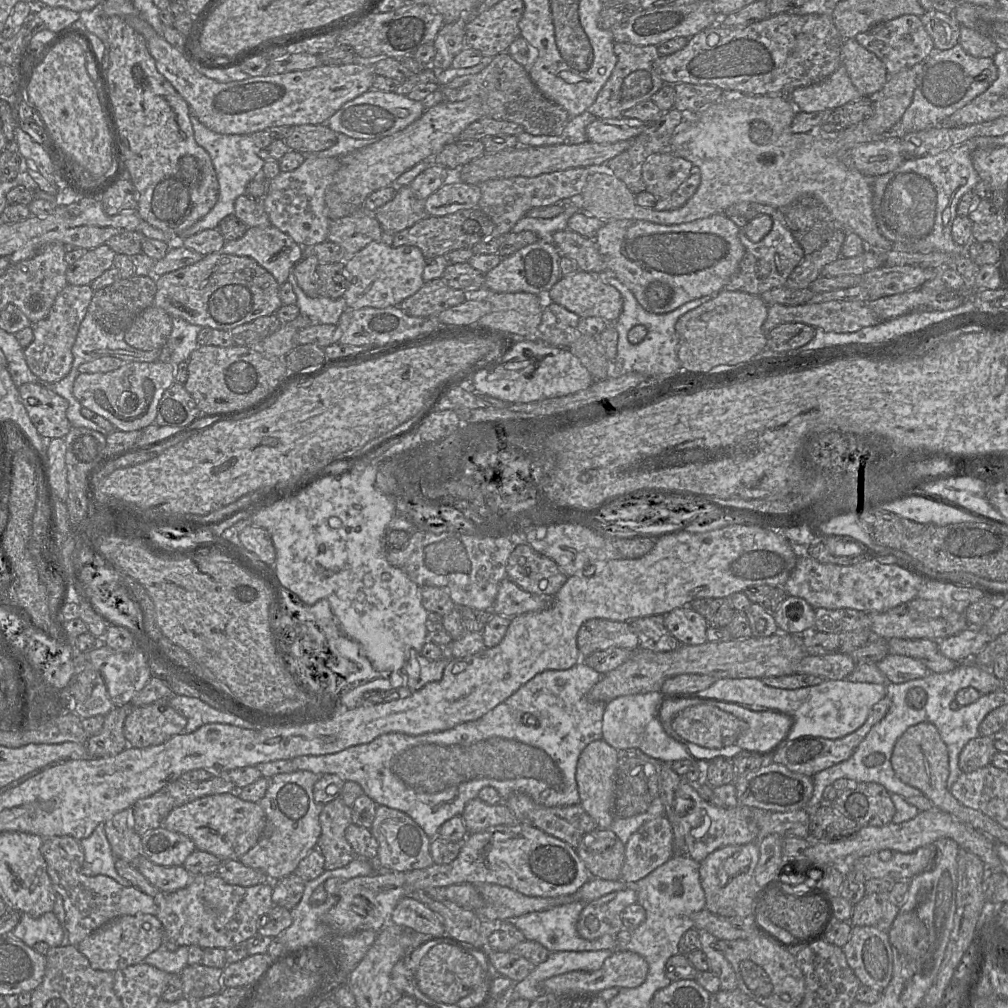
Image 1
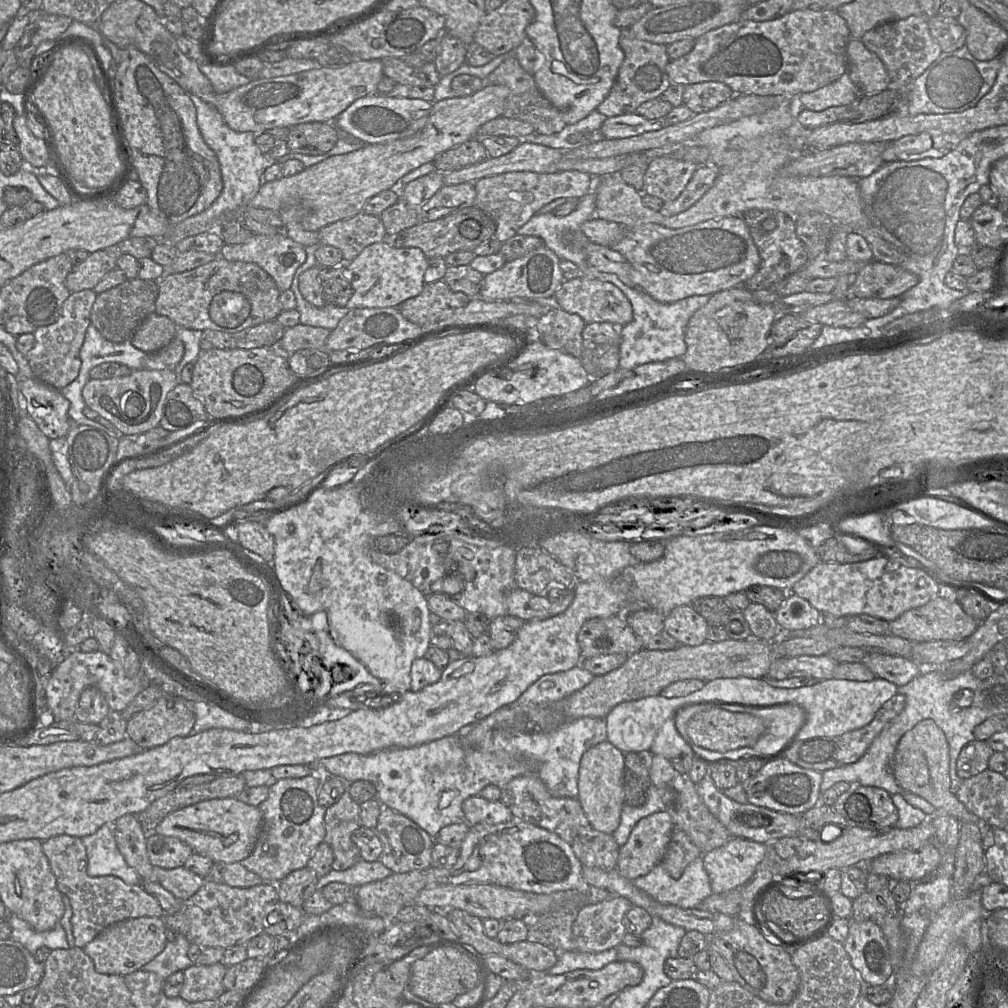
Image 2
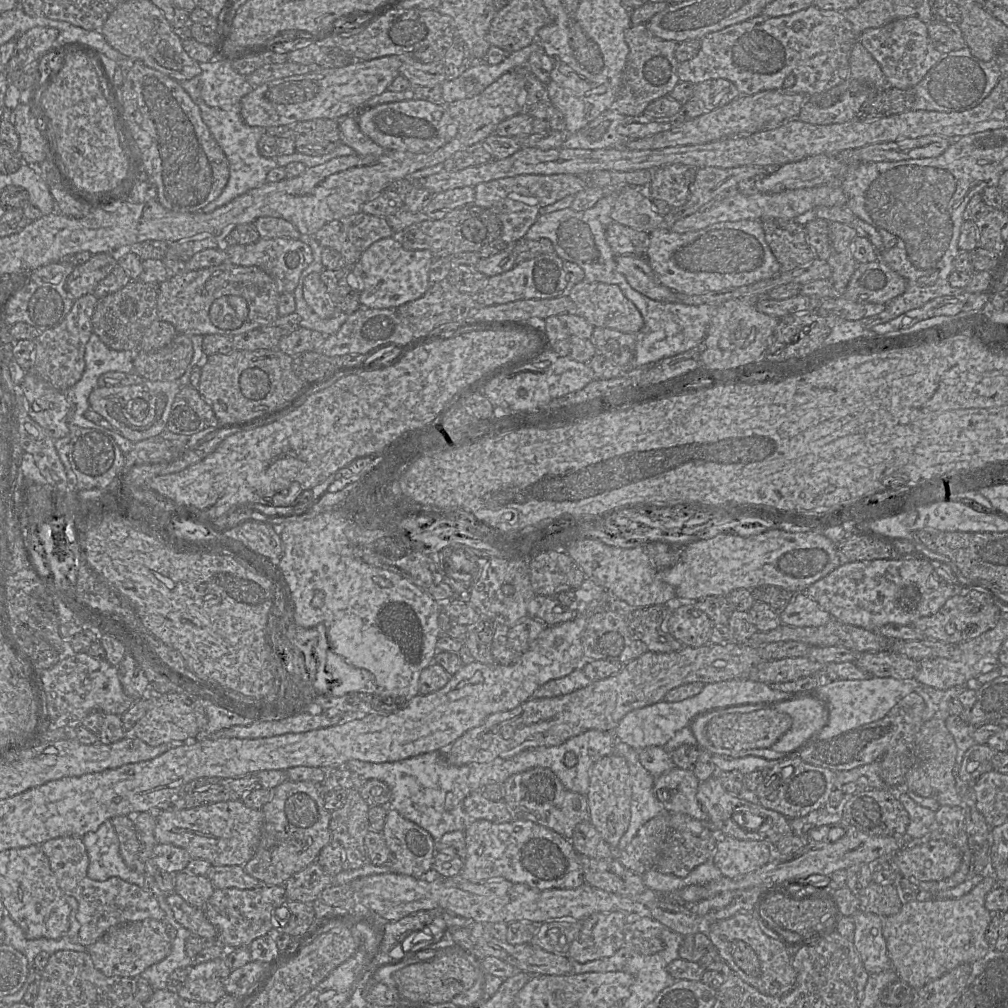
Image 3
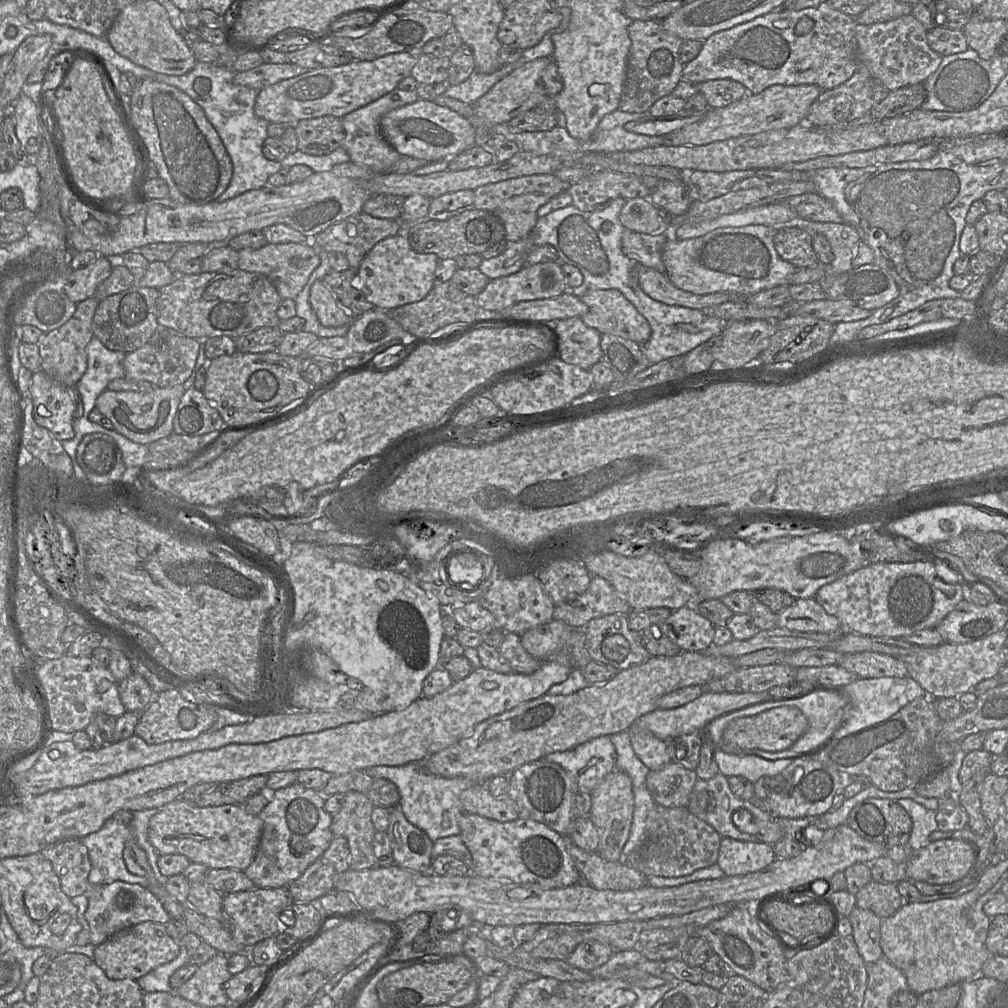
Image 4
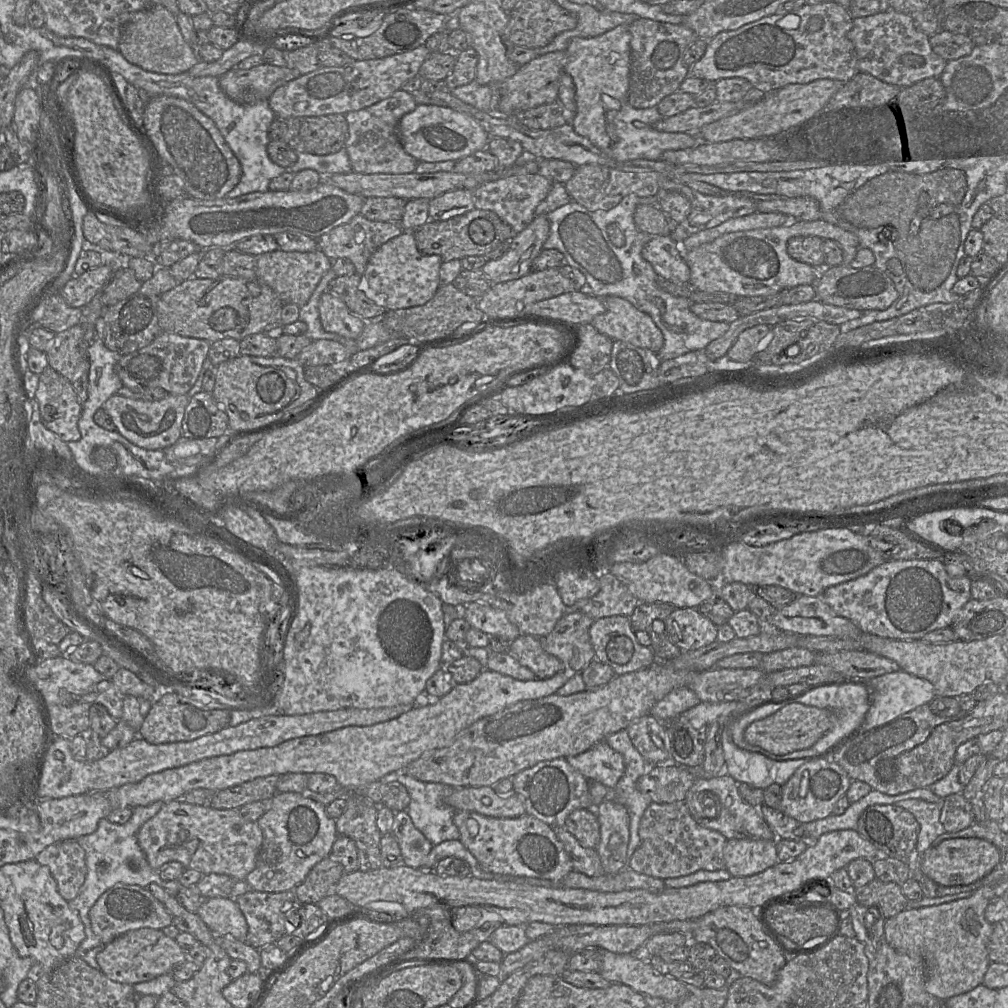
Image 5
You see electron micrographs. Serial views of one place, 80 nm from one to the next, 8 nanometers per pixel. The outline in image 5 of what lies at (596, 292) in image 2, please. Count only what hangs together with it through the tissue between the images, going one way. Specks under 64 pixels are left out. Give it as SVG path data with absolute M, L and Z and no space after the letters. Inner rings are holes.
M618 296L599 297L603 299L605 311L593 318L590 325L611 340L620 340L646 348L657 353L664 344L664 338L652 318L638 310L629 301Z

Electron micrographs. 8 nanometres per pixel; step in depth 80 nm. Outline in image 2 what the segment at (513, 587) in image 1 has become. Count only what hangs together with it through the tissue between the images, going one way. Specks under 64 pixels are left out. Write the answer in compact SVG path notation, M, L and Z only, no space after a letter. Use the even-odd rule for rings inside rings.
M517 587L507 598L507 615L520 618L524 621L546 619L565 611L571 604L573 597L574 590L552 590L547 596L539 596Z

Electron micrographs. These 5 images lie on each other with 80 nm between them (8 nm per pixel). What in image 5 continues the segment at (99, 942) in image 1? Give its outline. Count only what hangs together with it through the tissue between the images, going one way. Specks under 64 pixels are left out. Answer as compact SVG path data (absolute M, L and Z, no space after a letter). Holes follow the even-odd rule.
M141 928L132 930L106 944L97 954L100 970L112 981L135 985L174 971L187 960L187 951L162 930Z

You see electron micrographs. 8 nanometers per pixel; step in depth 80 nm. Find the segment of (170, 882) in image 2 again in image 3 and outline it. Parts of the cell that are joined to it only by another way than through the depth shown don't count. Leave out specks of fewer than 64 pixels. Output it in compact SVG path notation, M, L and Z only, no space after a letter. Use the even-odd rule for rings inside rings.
M181 871L175 875L174 891L189 905L203 909L215 887L206 876Z

